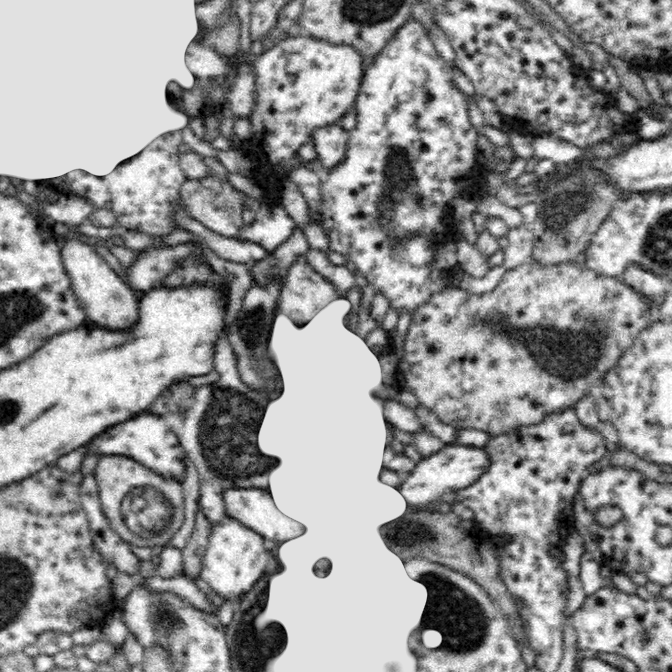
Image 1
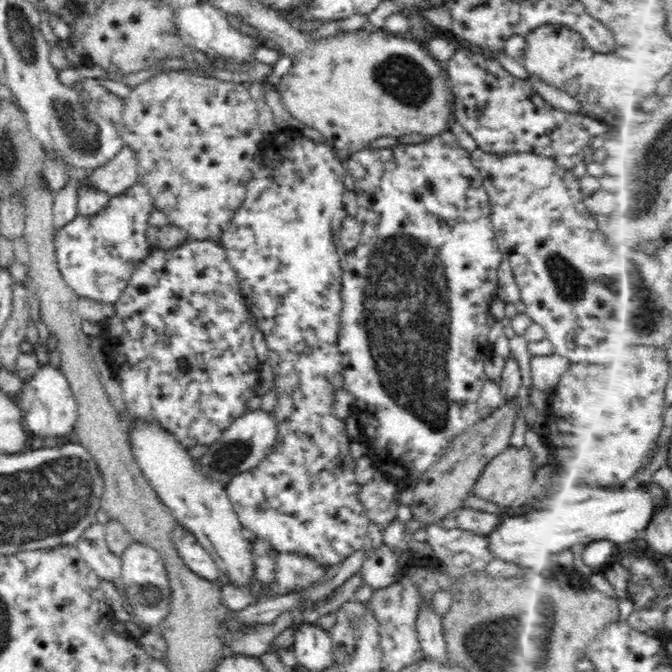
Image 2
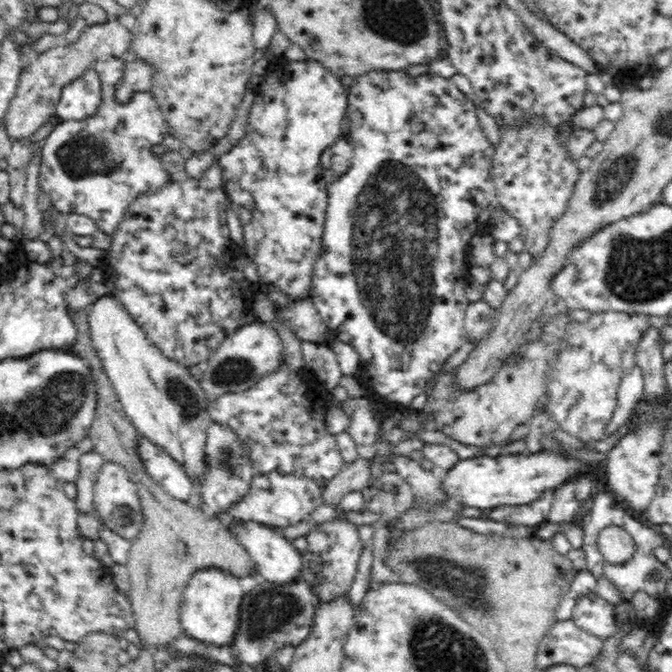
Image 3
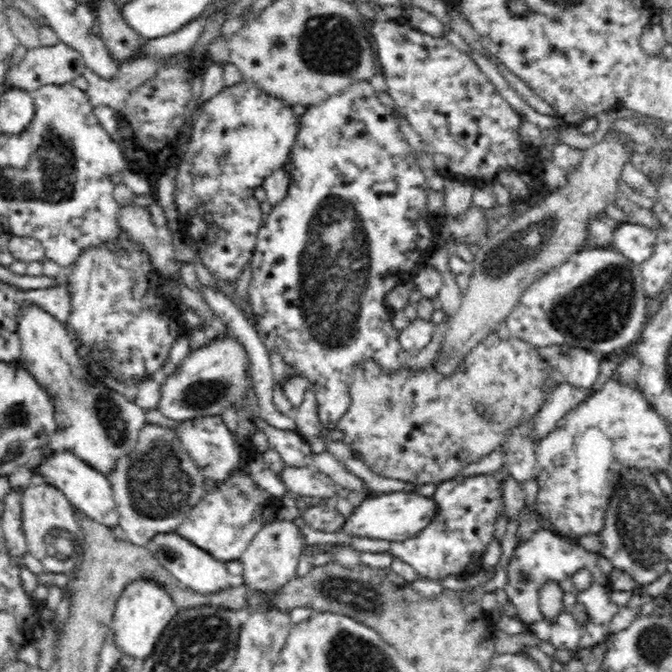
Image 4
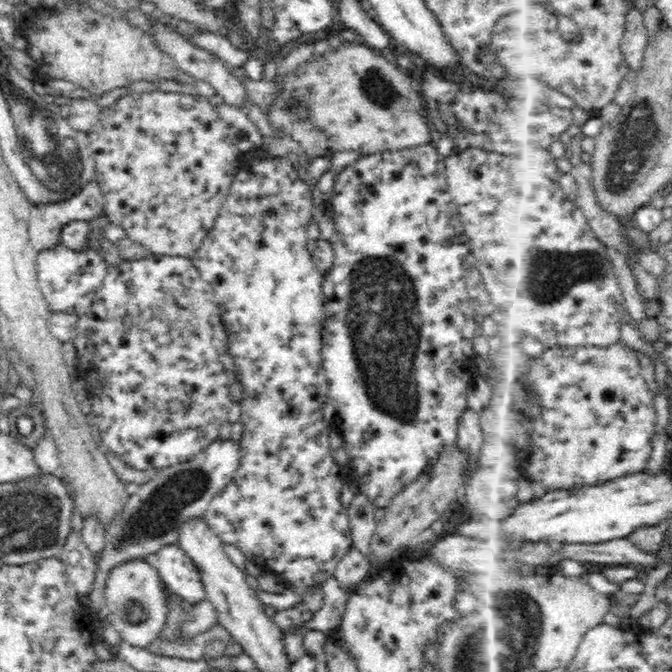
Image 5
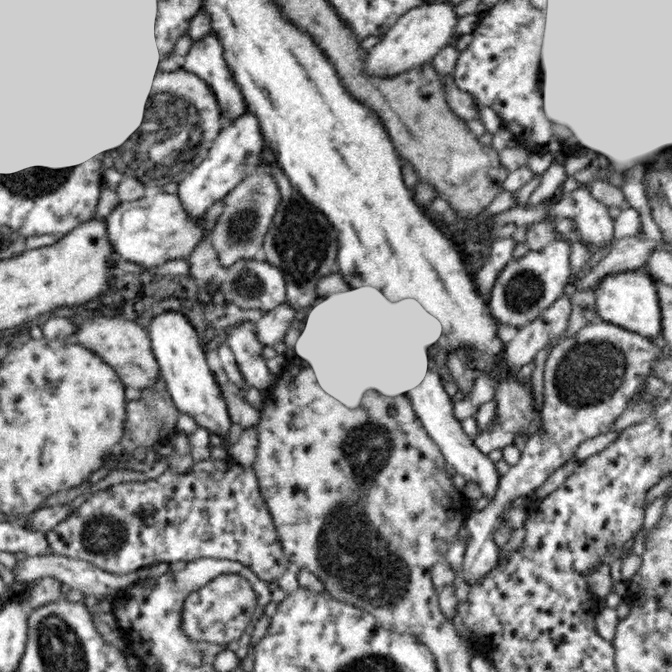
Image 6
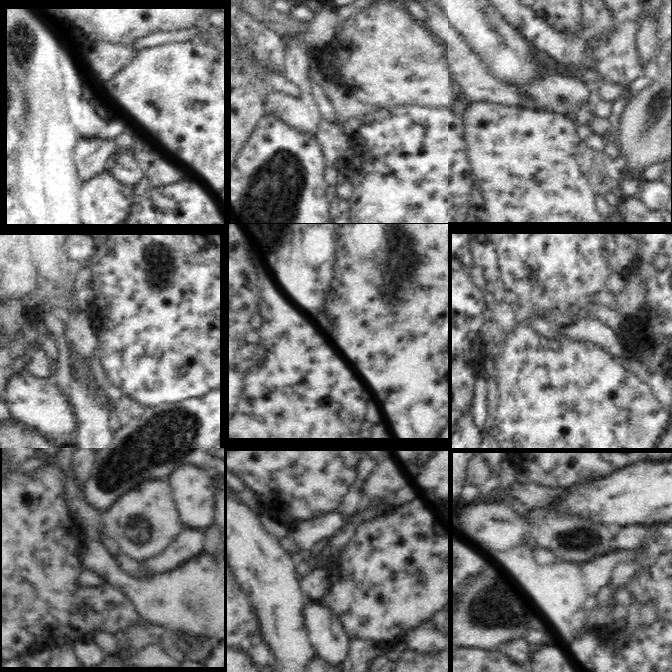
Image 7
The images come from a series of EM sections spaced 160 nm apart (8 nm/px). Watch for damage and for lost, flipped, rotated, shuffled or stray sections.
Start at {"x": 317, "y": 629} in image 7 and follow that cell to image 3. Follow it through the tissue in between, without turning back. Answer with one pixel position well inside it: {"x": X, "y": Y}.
{"x": 278, "y": 562}

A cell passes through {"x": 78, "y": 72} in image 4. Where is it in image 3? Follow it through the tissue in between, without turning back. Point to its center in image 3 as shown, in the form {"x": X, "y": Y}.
{"x": 40, "y": 88}

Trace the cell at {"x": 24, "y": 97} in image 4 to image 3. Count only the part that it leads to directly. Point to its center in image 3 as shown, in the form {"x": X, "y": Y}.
{"x": 79, "y": 100}

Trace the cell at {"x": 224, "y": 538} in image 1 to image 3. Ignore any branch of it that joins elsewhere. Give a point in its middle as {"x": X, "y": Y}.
{"x": 210, "y": 610}

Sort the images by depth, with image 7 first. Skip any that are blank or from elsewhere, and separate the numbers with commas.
7, 5, 2, 3, 4, 1, 6

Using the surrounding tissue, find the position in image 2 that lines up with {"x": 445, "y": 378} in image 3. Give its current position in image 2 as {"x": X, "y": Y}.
{"x": 462, "y": 435}

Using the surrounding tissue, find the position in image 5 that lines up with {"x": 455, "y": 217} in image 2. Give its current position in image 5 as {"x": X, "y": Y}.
{"x": 426, "y": 220}

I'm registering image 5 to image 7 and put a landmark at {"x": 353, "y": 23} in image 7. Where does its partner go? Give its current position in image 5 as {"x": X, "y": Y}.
{"x": 329, "y": 79}

